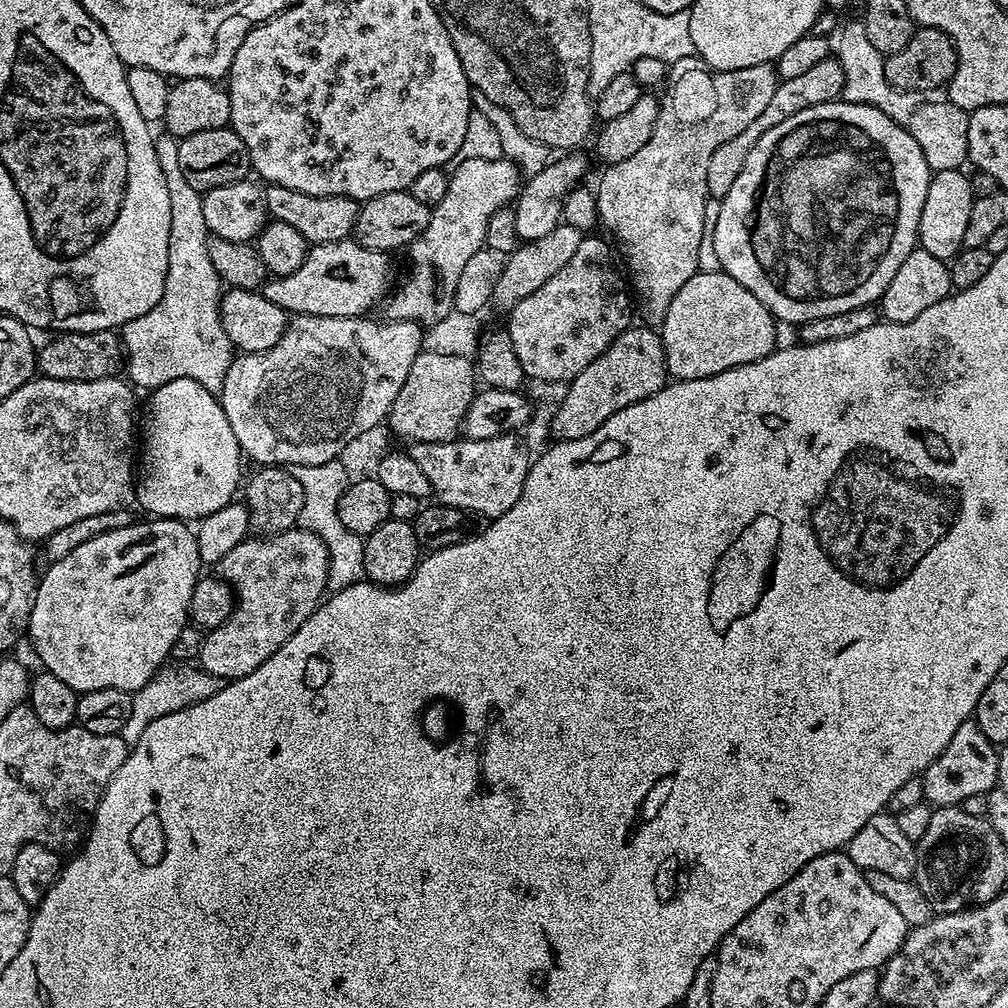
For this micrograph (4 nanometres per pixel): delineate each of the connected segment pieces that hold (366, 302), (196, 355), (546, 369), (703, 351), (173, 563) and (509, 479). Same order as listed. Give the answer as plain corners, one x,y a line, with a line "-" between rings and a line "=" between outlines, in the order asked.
352,238
313,244
306,262
294,274
269,279
262,291
274,306
282,306
285,312
296,316
362,316
371,313
371,308
389,295
393,287
392,259
389,253
363,248
=
171,134
157,135
155,163
162,166
162,187
170,190
170,246
166,253
164,269
164,289
162,298
146,314
134,316
130,322
122,325
122,345
126,353
127,379
137,389
151,390
166,386
166,382
174,382
174,378
194,378
194,382
202,382
206,390
220,393
226,382
226,370
230,370
234,359
234,349
230,338
226,338
226,330
222,330
220,321
220,297
222,281
220,273
214,270
214,262
210,262
208,242
210,233
206,226
206,218
202,215
203,195
186,182
178,162
178,140
=
596,234
585,235
582,246
578,246
570,262
566,262
566,266
562,266
562,270
558,270
558,274
549,278
539,290
534,290
534,294
526,294
526,298
518,301
507,313
506,329
525,377
561,382
573,380
575,376
582,374
582,370
586,370
586,366
590,366
590,362
594,362
594,358
598,358
598,354
611,346
618,334
625,332
633,323
634,300
630,295
630,284
621,265
620,268
616,265
617,253
613,245
609,244
599,240
=
697,271
670,302
664,323
659,325
664,343
664,361
669,377
697,380
722,374
734,366
753,364
776,351
774,334
777,319
742,282
726,271
=
148,518
143,522
137,522
132,526
128,526
125,529
110,530
108,533
98,534
94,538
90,538
90,542
82,542
82,546
78,546
78,550
70,550
70,554
66,554
66,558
61,560
51,561
47,565
48,569
43,569
42,575
39,577
36,586
36,597
34,598
34,606
30,610
30,618
28,619
28,630
26,633
27,639
32,639
32,648
36,651
36,656
41,660
43,667
50,673
54,674
58,678
62,678
62,682
66,682
66,686
70,686
78,694
81,692
89,692
90,690
106,690
107,688
113,688
114,690
122,690
123,692
137,692
142,686
146,686
146,682
150,682
152,675
162,667
162,665
171,657
172,647
174,642
178,639
178,634
182,633
184,627
190,624
188,615
188,607
190,606
191,594
194,591
194,586
199,582
202,577
202,563
198,554
198,542
196,541
195,531
183,520
165,520
163,518
=
509,434
489,440
457,438
446,442
418,442
407,449
407,454
426,474
432,487
431,495
439,503
454,506
476,518
488,516
487,519
493,521
522,498
530,455
520,438

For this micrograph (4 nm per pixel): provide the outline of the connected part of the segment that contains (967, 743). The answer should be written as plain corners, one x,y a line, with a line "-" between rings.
969,718
954,730
954,738
946,742
946,750
938,754
938,758
930,767
924,769
924,799
932,806
959,806
966,798
983,796
991,788
997,787
998,748
982,734
975,719

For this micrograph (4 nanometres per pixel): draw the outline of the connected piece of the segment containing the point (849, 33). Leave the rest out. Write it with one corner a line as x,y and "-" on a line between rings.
856,20
856,22
848,23
844,28
842,26
839,34
836,59
843,70
843,90
840,98
851,104
870,104
881,110
892,121
907,125
918,106
924,103
925,93
901,92
890,86
885,74
884,62
886,58
866,38
866,28
863,21

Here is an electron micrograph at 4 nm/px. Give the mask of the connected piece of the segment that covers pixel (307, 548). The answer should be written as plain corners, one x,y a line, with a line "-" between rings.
297,526
273,536
249,535
214,568
232,585
235,604
226,622
203,637
198,664
222,682
231,682
254,674
322,603
328,592
330,554
318,534

